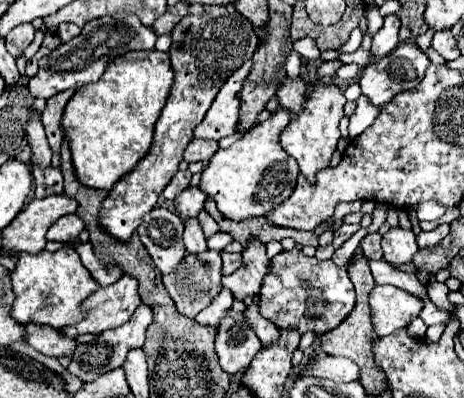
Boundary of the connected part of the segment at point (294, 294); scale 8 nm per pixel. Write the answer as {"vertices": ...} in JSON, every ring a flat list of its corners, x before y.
{"vertices":[[297,248,271,258,271,266,259,294,259,312,277,328,297,328,299,334,313,332,321,336,339,326,353,306,355,288,345,266,337,266,333,260,321,262,317,258,309,258]]}

